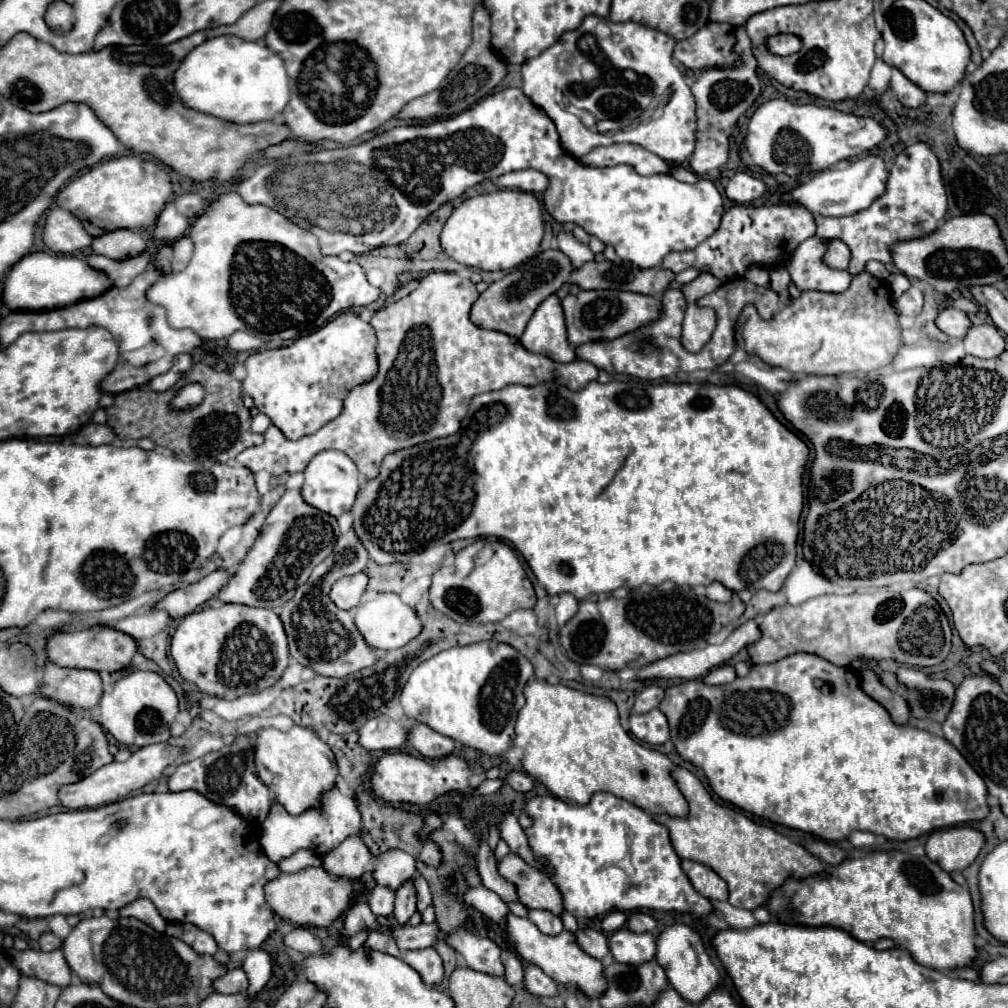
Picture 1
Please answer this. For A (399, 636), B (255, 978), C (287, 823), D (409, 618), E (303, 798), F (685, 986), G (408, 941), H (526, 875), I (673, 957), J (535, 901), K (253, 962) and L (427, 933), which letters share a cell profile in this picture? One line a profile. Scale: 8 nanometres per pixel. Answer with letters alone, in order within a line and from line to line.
A D
B K
C
E
F I
G L
H J

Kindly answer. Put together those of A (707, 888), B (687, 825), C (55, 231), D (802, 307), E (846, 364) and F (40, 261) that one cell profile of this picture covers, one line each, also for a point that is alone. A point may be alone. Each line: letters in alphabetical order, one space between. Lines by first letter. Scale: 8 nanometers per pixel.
A
B
C
D E
F

